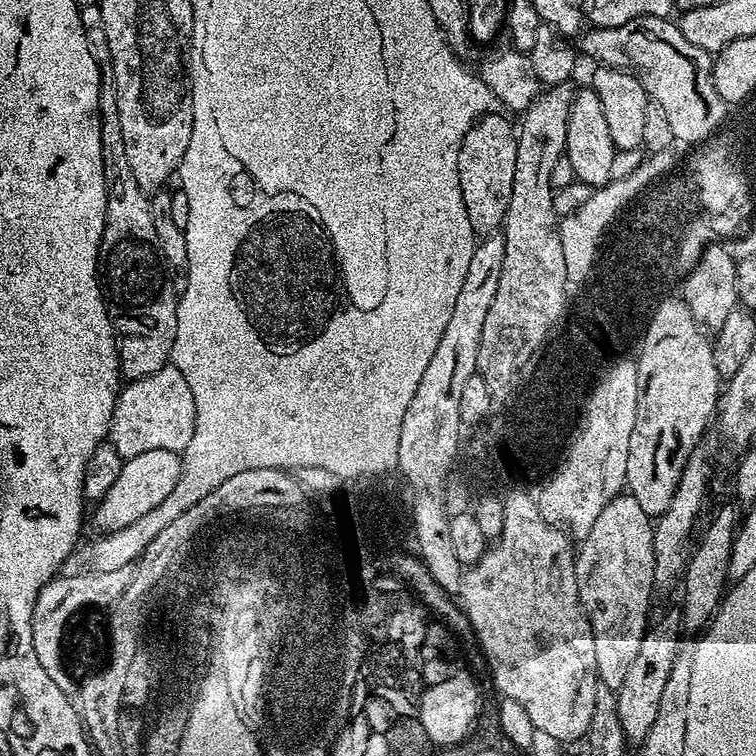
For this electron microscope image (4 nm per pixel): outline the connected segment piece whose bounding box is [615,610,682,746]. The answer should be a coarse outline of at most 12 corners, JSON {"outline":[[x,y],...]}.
{"outline":[[679,611],[653,623],[615,689],[618,722],[646,738],[682,647]]}

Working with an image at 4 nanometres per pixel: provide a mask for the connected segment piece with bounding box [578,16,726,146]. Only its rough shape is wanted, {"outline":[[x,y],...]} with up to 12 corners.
{"outline":[[679,23],[592,26],[579,51],[634,74],[695,146],[725,122],[713,57]]}

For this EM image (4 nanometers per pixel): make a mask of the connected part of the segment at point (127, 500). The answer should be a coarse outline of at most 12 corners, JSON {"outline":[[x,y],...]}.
{"outline":[[179,452],[127,457],[95,505],[110,533],[138,522],[181,475]]}

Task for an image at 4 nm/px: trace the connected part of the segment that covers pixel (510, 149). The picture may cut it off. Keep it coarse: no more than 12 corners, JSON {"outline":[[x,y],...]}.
{"outline":[[489,112],[458,150],[466,218],[477,237],[504,227],[517,129]]}

